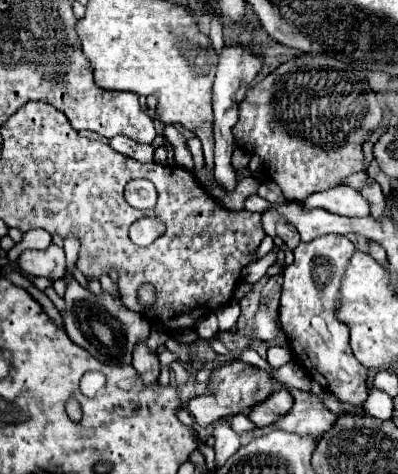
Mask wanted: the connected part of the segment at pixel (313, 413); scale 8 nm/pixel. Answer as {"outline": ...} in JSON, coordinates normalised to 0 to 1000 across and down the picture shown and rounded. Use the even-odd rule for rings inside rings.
{"outline":[[[714,812],[714,816],[734,829],[739,854],[719,880],[688,892],[688,901],[734,909],[734,914],[754,914],[754,918],[784,918],[789,926],[804,926],[814,909],[834,901],[834,892],[844,888],[844,876],[819,867],[819,859],[794,833],[764,829],[729,812]]]}

